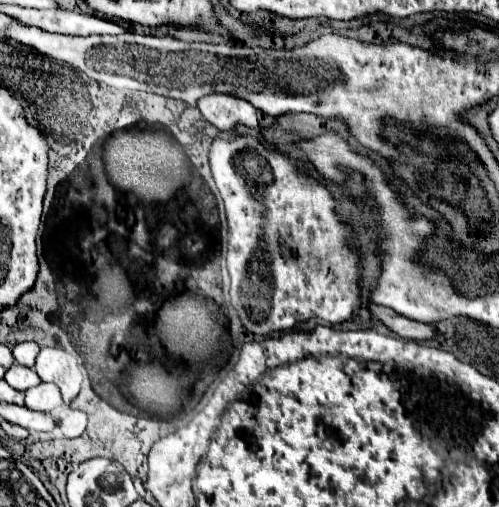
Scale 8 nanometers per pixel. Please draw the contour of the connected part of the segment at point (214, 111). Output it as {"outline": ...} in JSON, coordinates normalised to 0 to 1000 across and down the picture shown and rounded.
{"outline":[[[417,185],[393,201],[405,229],[441,256],[457,256],[473,245],[517,256],[513,217],[501,201],[489,201],[465,185]]]}

